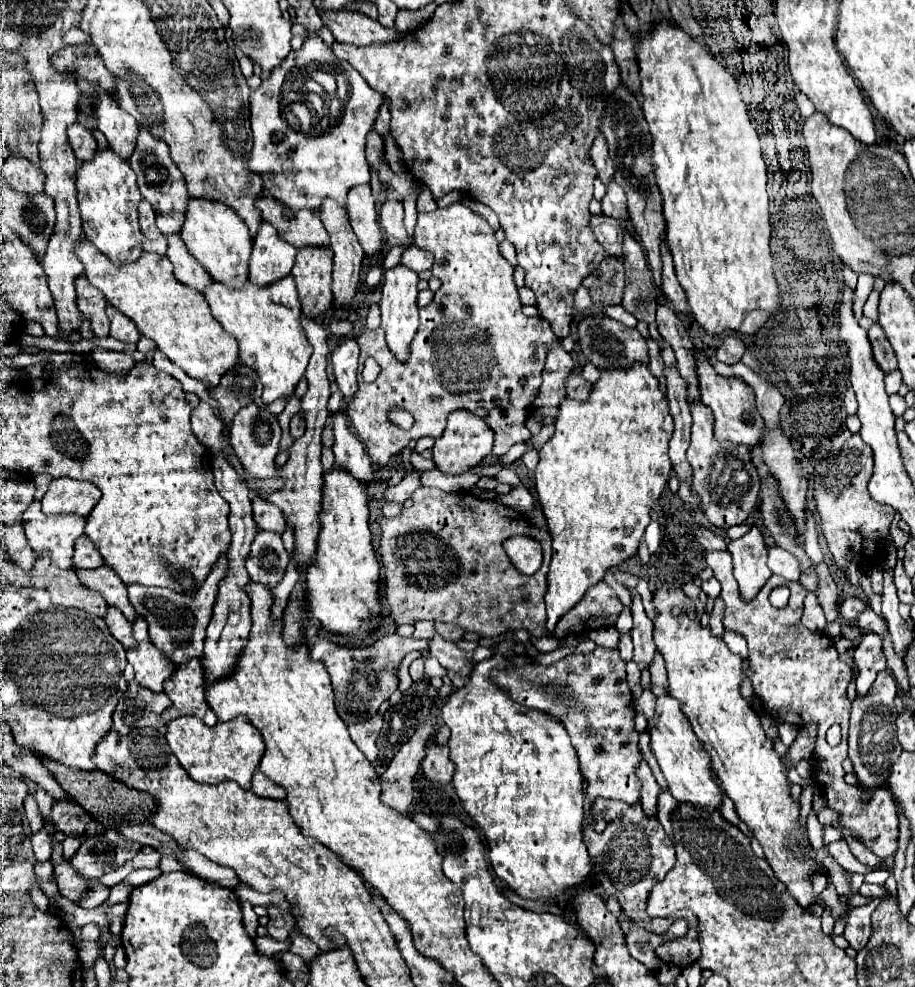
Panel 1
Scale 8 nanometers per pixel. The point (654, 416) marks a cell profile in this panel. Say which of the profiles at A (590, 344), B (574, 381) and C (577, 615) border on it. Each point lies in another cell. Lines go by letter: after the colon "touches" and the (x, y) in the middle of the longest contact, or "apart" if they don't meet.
A: touches (624, 368)
B: touches (582, 401)
C: touches (575, 604)

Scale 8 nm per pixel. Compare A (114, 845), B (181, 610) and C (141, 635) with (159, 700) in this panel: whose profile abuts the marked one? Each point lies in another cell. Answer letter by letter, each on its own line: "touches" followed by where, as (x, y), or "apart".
A: apart
B: apart
C: touches (150, 690)

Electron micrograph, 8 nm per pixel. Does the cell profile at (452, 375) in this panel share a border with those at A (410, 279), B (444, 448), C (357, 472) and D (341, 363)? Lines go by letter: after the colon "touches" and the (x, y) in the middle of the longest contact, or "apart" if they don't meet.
A: touches (410, 344)
B: touches (477, 418)
C: touches (358, 439)
D: touches (357, 371)

